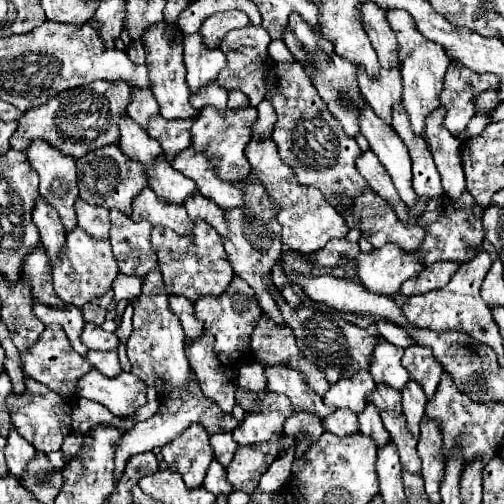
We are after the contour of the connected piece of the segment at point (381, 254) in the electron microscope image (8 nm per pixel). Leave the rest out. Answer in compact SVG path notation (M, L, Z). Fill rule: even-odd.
M385 244L369 254L357 256L357 280L375 294L395 296L401 284L425 268L415 252L405 252L397 244Z

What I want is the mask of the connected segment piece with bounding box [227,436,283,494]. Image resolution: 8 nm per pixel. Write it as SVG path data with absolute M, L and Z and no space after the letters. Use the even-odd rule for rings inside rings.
M273 436L273 442L269 440L265 444L239 446L233 462L227 468L227 478L235 490L251 494L257 488L259 478L279 456L283 456L283 444L279 436Z

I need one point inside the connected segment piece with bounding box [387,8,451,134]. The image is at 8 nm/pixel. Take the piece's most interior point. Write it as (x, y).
(423, 64)

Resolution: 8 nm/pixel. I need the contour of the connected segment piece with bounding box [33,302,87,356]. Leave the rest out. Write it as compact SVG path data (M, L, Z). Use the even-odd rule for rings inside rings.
M35 302L33 312L43 324L59 324L59 326L63 326L73 350L77 350L81 356L85 356L87 348L81 344L81 338L79 338L83 326L85 326L85 320L83 320L79 308L73 308L71 304L65 304L65 308L49 308L47 304L37 304Z

